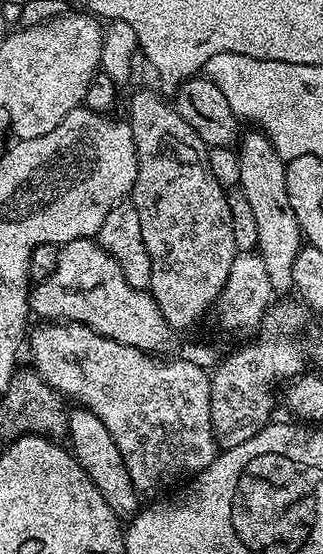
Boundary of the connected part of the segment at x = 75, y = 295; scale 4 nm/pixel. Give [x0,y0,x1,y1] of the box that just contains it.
[30,237,170,351]

